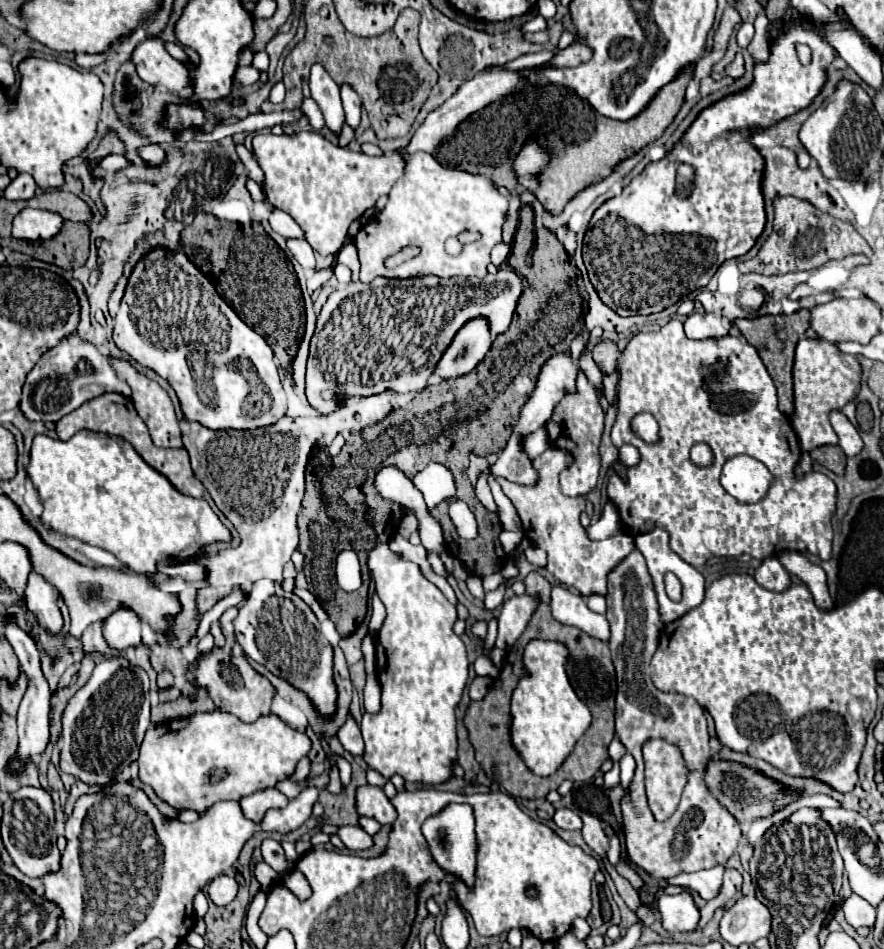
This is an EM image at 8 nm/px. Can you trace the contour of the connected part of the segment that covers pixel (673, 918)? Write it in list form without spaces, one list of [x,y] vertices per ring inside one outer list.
[[[688,892],[668,896],[664,894],[658,902],[660,912],[662,912],[662,926],[668,932],[688,932],[694,930],[700,914],[698,908],[694,906],[694,900]]]

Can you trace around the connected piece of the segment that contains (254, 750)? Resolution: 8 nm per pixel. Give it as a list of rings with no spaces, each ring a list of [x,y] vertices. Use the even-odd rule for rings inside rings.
[[[214,710],[212,714],[194,714],[182,720],[168,720],[148,730],[138,758],[140,782],[152,786],[154,794],[176,810],[204,812],[220,800],[240,800],[242,796],[250,796],[256,790],[272,788],[278,780],[284,780],[294,772],[296,762],[304,758],[308,750],[308,736],[292,730],[274,714],[262,716],[252,724],[244,724],[232,714],[222,714]]]

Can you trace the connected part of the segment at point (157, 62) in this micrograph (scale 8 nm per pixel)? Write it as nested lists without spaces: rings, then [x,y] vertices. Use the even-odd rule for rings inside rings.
[[[158,38],[140,42],[132,52],[132,62],[138,76],[148,84],[162,84],[170,92],[180,92],[182,88],[190,86],[186,66],[174,60]]]

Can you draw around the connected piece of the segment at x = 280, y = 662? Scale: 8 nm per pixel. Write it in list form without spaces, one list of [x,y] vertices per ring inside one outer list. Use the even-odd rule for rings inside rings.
[[[264,578],[252,586],[246,604],[238,610],[234,632],[242,650],[274,676],[302,690],[320,718],[332,718],[336,714],[338,688],[334,682],[332,646],[320,638],[320,622],[302,598],[284,592],[282,584]]]

